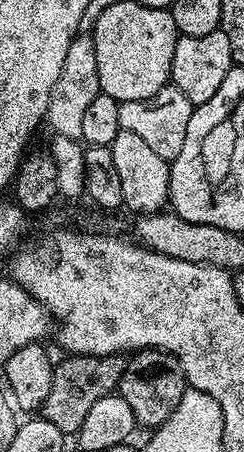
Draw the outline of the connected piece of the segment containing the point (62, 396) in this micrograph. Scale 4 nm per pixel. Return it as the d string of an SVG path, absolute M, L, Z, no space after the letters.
M73 354L67 357L64 357L64 362L61 361L55 367L55 375L53 376L53 388L49 392L49 400L45 400L43 409L41 411L42 417L51 421L57 426L61 433L65 436L75 436L79 433L82 424L85 423L85 416L89 414L89 410L93 407L93 404L96 404L97 400L101 400L102 397L109 396L110 394L116 393L119 388L119 381L123 375L123 367L125 365L124 359L118 354L106 354L105 356L85 356L84 354Z

